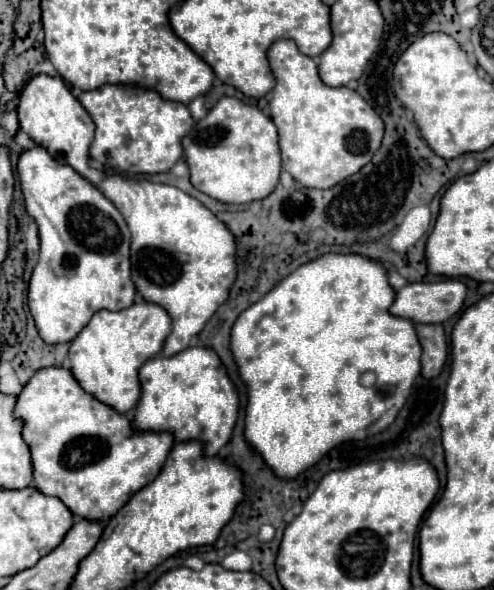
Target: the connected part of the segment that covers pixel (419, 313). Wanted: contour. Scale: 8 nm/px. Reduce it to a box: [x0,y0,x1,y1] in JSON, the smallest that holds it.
[389,280,467,324]

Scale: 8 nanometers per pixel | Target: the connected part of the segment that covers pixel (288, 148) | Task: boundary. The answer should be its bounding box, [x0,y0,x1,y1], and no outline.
[267,40,383,188]

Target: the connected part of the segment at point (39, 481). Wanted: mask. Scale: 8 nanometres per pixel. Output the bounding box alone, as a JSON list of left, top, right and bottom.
[15,368,173,522]

